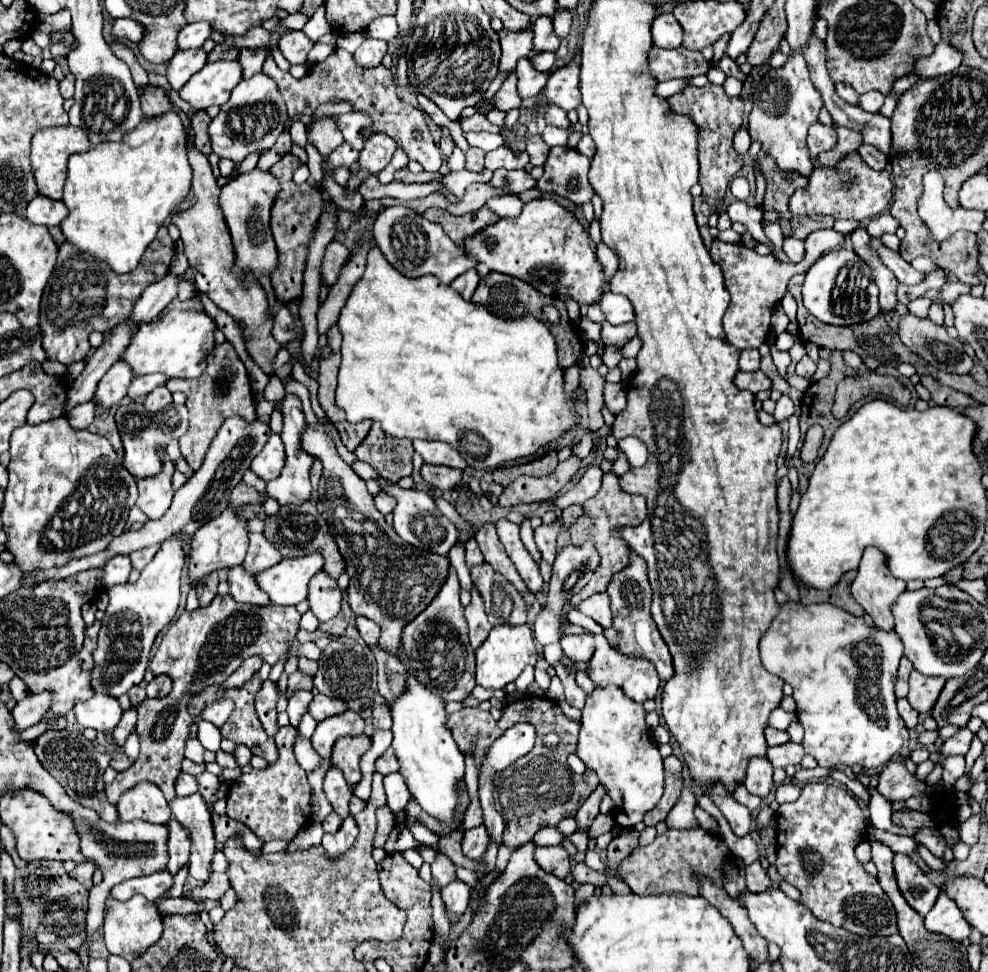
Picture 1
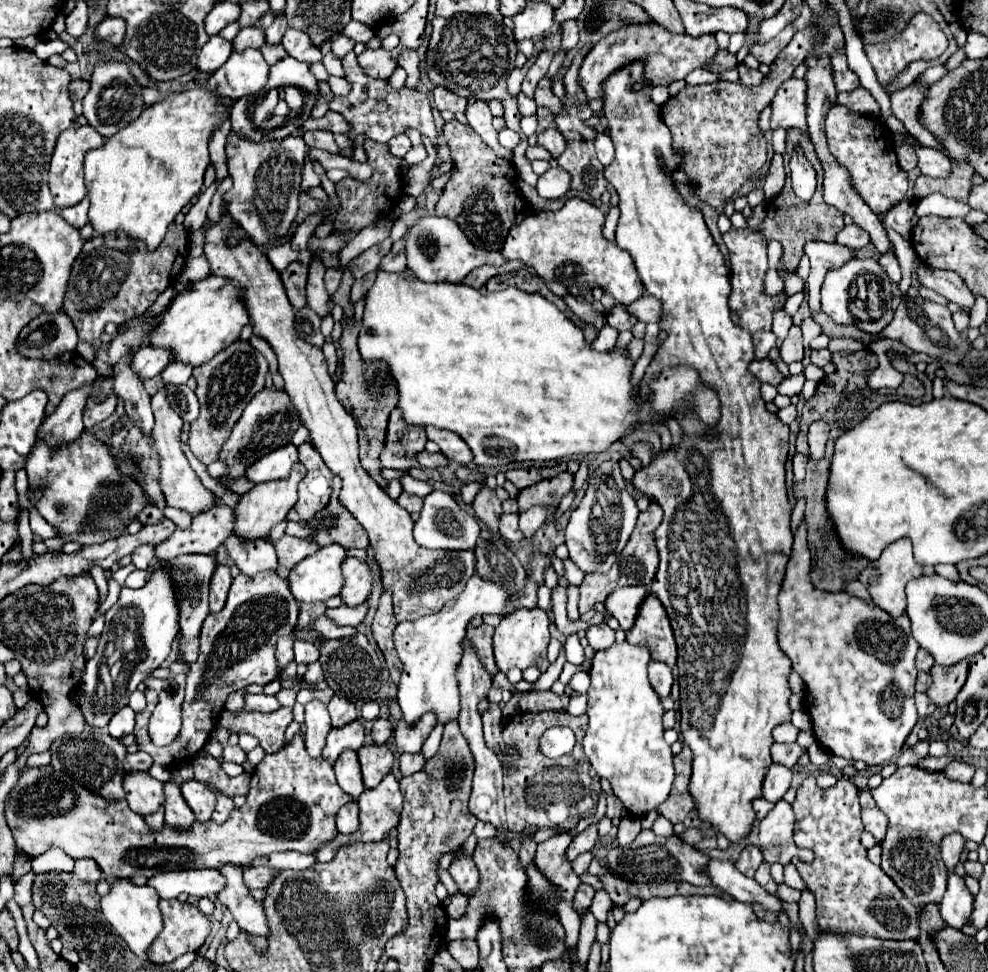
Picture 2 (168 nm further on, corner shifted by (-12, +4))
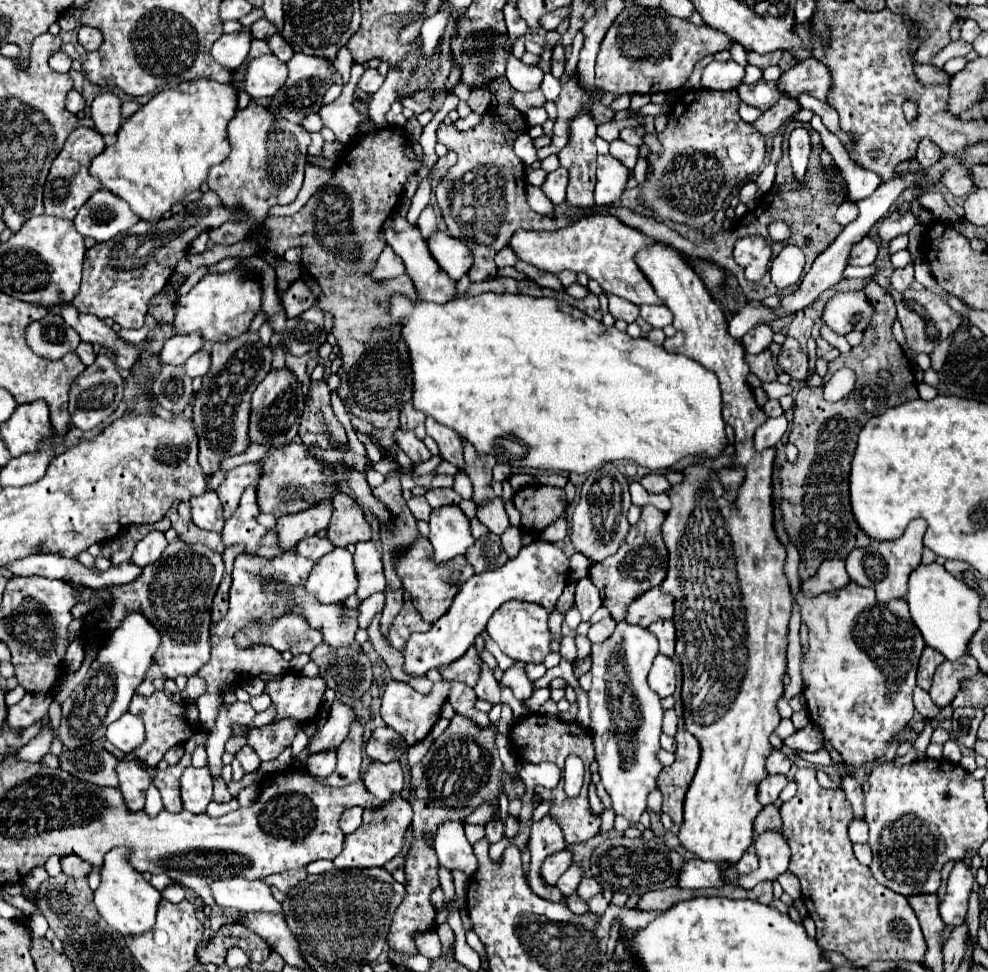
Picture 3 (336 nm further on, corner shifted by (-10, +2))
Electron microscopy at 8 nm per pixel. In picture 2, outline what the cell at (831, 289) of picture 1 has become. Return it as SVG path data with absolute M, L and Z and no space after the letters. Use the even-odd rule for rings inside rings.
M856 258L838 270L828 272L822 284L822 310L844 326L856 326L868 334L882 332L892 320L892 288L882 266L872 258Z

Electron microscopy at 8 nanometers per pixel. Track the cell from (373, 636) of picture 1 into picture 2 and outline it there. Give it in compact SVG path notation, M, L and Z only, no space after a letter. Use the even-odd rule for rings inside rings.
M532 552L530 554L530 574L526 578L524 588L518 596L512 596L498 582L482 580L480 576L472 576L466 588L452 598L438 614L424 616L414 622L400 622L394 630L394 646L398 658L402 660L402 676L398 682L398 702L408 724L416 724L422 712L436 712L440 722L450 722L458 718L460 696L458 696L458 678L456 670L462 660L462 642L466 636L466 628L474 616L498 614L506 616L518 608L536 608L538 588L544 584L544 572L552 566L554 554Z

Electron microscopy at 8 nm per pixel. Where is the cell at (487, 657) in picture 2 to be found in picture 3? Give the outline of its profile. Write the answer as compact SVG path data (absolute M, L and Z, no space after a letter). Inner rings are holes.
M474 646L458 662L452 662L450 666L442 666L440 674L446 680L460 680L468 686L474 686L476 678L480 678L480 666L482 666L482 658L480 658L480 652Z

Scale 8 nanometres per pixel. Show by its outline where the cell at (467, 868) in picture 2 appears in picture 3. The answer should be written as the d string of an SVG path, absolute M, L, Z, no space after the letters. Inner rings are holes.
M444 822L438 826L434 838L434 850L438 854L440 866L454 872L460 870L466 876L472 876L478 868L478 860L472 844L464 836L462 822Z

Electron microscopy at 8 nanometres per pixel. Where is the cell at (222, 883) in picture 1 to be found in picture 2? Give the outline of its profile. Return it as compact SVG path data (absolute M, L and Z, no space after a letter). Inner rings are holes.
M260 866L260 868L252 868L252 872L246 872L244 880L246 880L248 888L268 888L272 884L274 876L278 876L278 874L280 874L280 870L276 870L276 868Z

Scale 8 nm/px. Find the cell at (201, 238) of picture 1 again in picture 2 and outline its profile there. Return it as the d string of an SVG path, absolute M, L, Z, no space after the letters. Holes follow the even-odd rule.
M222 216L222 220L214 226L206 226L204 254L210 262L212 274L236 280L244 288L244 302L254 322L254 334L262 336L274 348L278 356L278 370L284 378L284 390L298 408L302 424L310 430L314 448L320 452L330 472L342 478L340 500L344 508L350 510L350 514L368 532L370 546L374 548L374 556L382 570L384 590L390 590L394 598L396 618L416 620L428 614L436 614L448 600L462 592L466 580L474 574L474 552L434 552L414 542L412 516L404 508L400 508L396 500L392 500L382 488L378 488L378 484L374 484L374 478L362 468L358 458L356 422L334 394L334 382L330 380L324 352L298 338L294 330L294 308L288 302L280 274L270 264L266 252L262 252L250 240L242 240L242 244L230 248L226 240L236 230L238 226L234 226L234 220L230 220L228 216Z

